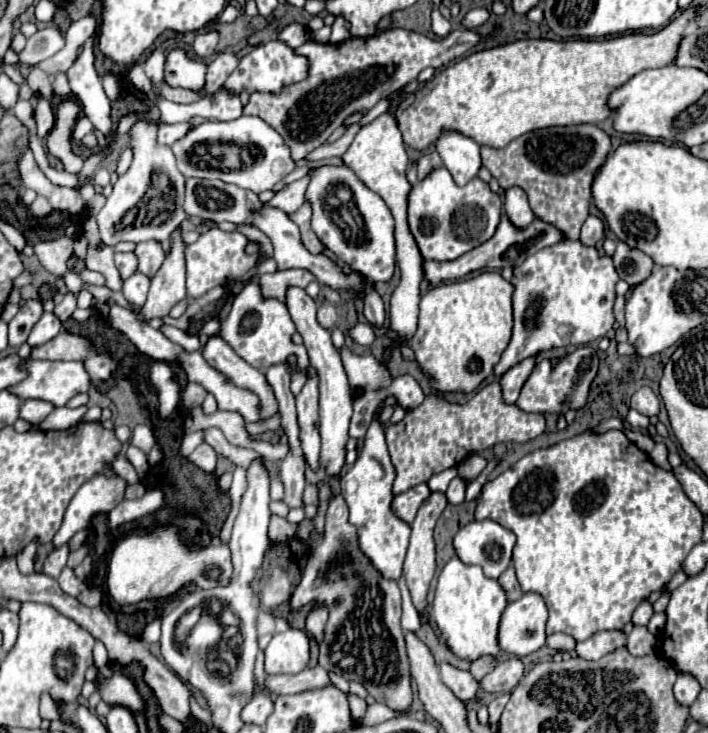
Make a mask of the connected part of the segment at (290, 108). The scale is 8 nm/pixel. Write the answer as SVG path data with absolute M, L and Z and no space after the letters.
M390 28L368 38L350 38L340 44L320 44L308 40L295 49L297 54L310 59L308 76L296 84L284 86L278 94L252 92L248 104L244 106L244 114L262 118L278 134L282 134L294 154L294 160L298 162L324 144L348 116L370 110L382 100L382 96L386 98L410 80L416 80L424 68L442 68L448 62L462 58L474 44L478 44L478 40L480 36L472 30L454 30L442 40L430 40L402 28Z

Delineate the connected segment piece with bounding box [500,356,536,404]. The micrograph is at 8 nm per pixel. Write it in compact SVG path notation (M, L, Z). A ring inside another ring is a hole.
M536 356L524 358L520 364L512 366L512 368L500 378L502 394L504 394L504 400L506 400L508 404L512 404L512 402L518 400L518 394L520 394L524 382L528 380L530 372L534 370L534 366L536 366Z

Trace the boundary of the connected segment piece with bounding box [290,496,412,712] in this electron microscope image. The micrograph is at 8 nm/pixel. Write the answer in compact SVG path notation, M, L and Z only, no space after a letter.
M334 496L326 514L326 532L322 542L314 548L306 568L302 572L300 584L294 588L290 598L290 608L300 610L306 604L328 608L328 622L324 628L324 638L320 642L318 664L328 672L334 672L348 682L360 682L366 690L376 698L376 702L384 702L394 710L408 712L412 702L410 688L410 664L406 656L406 640L400 626L402 616L402 596L396 580L384 578L368 560L368 556L360 550L356 526L348 520L348 506L342 496Z

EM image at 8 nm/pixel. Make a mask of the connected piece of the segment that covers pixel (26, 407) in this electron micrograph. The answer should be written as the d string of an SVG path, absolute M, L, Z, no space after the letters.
M24 400L20 408L20 416L32 424L38 424L42 418L46 418L54 410L54 404L46 400Z

